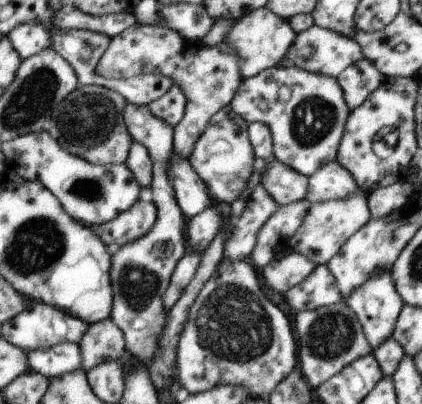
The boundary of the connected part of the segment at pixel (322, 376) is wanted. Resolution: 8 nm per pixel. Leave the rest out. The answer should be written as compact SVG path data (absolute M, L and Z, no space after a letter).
M345 302L313 312L297 312L295 334L299 336L299 372L313 388L321 388L327 380L339 376L343 368L349 368L355 360L371 354L371 346L363 336L363 326L359 326L359 318L355 318L355 312L345 306Z

